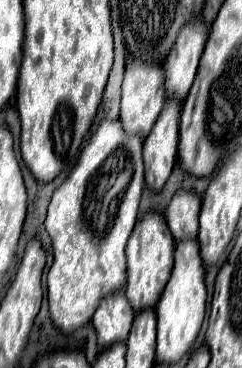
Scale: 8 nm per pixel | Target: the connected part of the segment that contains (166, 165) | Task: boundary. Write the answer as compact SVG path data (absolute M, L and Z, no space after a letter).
M167 98L167 104L163 106L159 120L155 122L155 128L151 128L143 144L145 184L155 192L159 192L167 182L177 158L179 116L181 116L181 102Z

